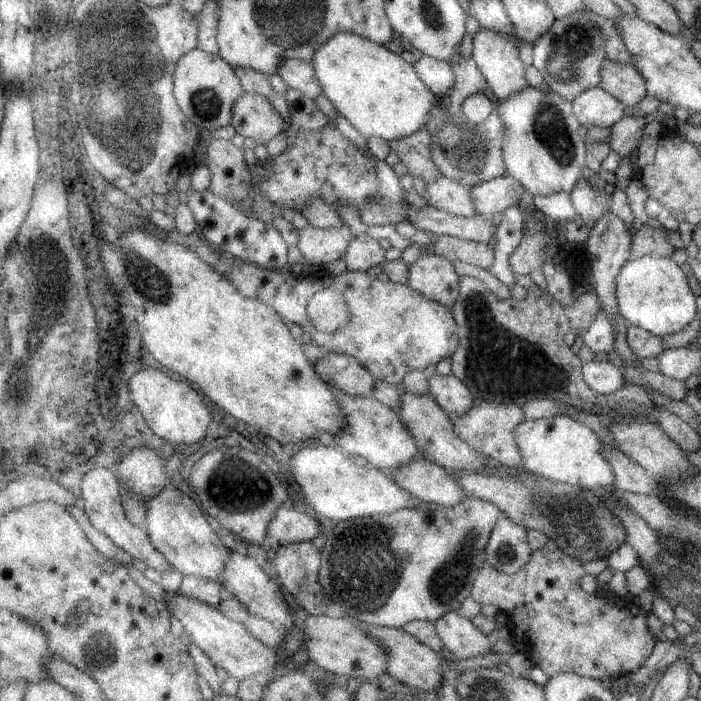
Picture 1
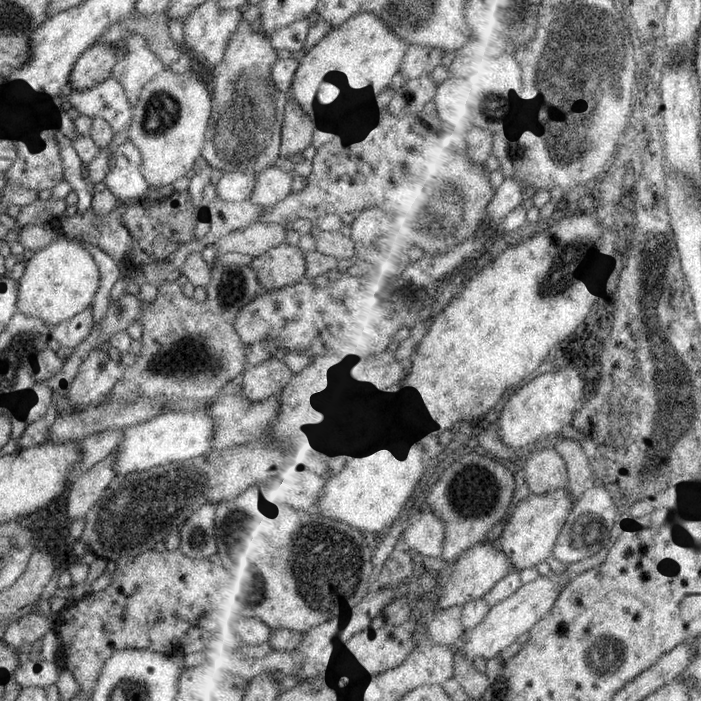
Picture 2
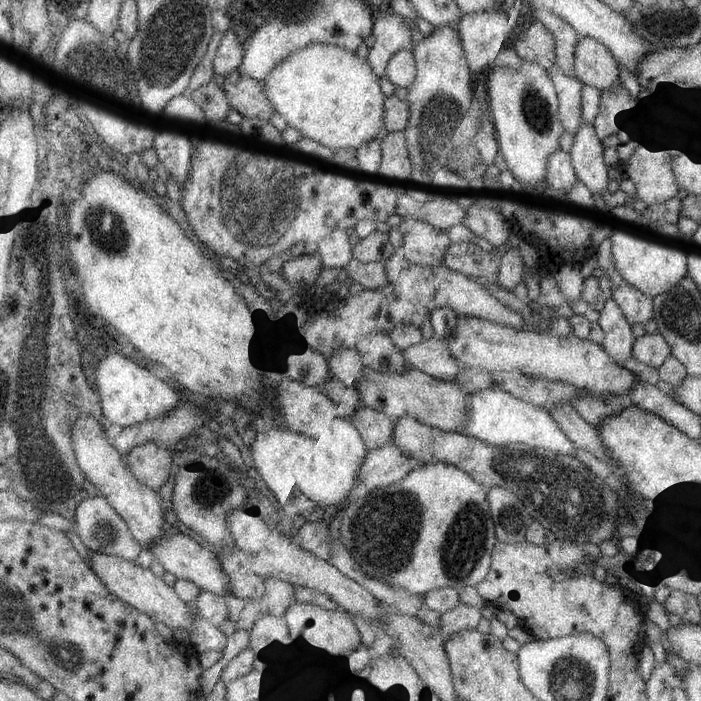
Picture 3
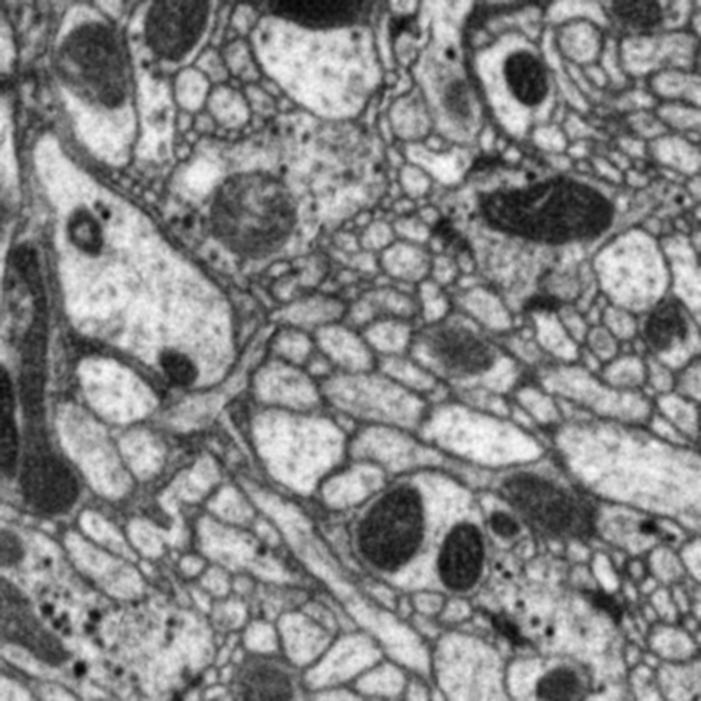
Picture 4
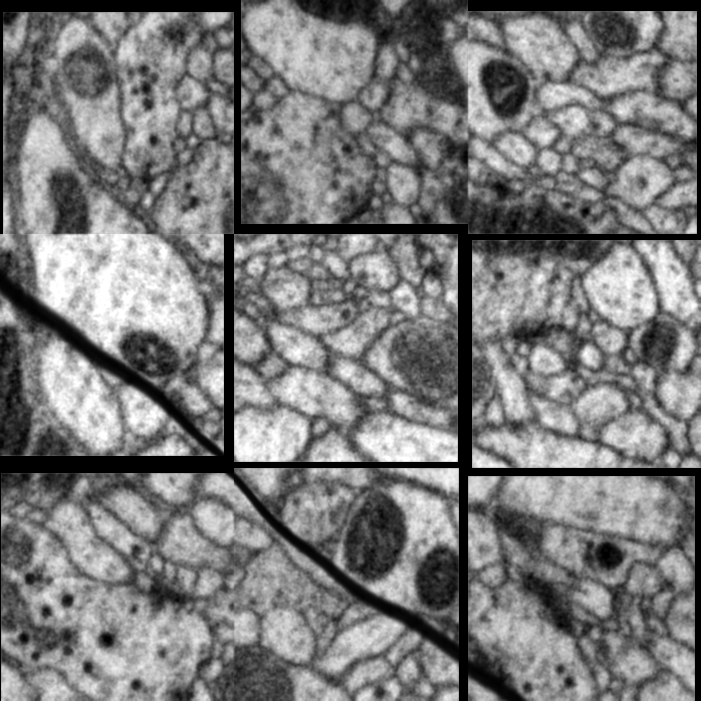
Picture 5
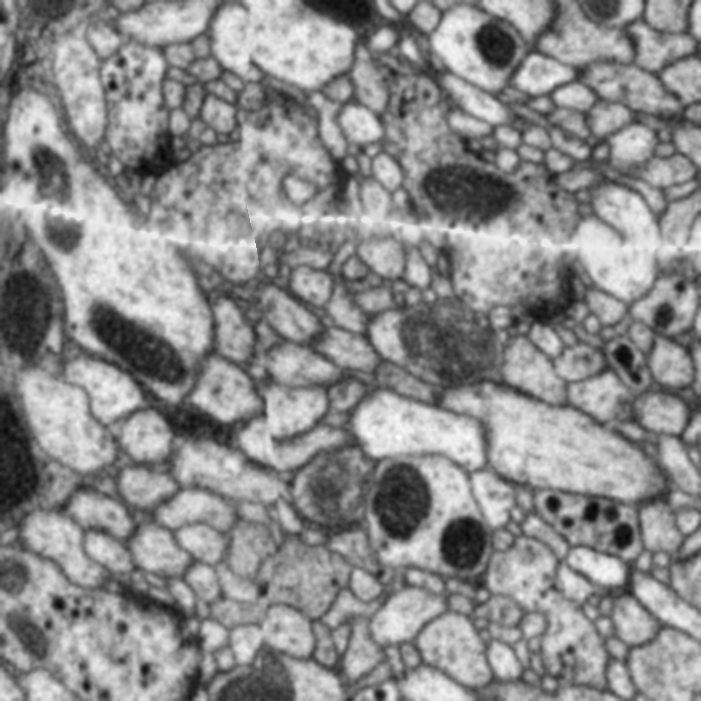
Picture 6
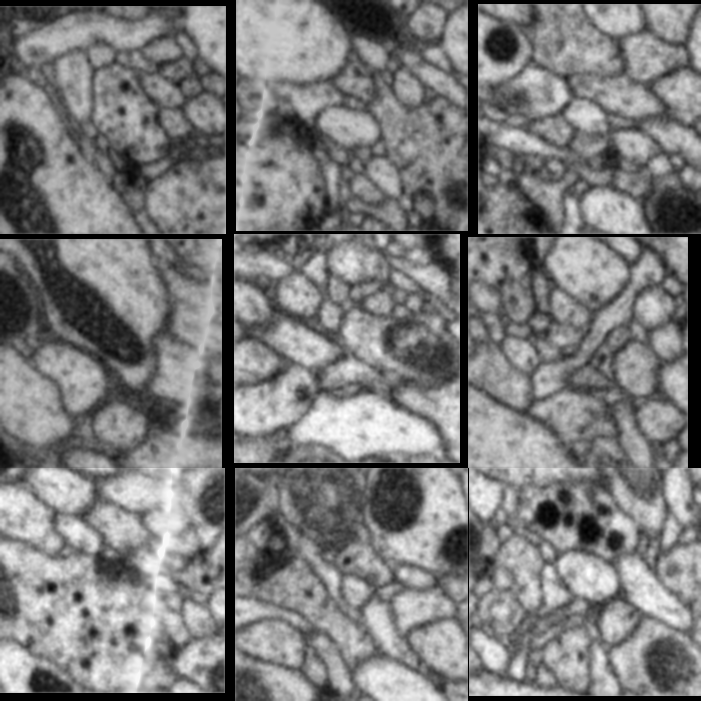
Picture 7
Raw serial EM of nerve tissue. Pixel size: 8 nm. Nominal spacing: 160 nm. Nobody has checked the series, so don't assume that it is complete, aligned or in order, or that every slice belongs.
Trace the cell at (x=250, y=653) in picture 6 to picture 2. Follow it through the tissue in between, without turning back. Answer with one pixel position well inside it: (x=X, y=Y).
(x=431, y=664)

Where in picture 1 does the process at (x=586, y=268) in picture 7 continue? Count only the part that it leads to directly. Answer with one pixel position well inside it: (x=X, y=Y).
(x=653, y=294)

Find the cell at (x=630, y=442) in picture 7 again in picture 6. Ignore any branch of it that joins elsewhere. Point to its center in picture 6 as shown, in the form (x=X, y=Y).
(x=686, y=478)

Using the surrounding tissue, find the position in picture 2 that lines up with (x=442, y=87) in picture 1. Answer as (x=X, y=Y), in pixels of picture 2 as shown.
(x=261, y=79)

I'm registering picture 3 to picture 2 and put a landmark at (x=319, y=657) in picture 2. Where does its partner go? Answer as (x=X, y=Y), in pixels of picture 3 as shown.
(x=386, y=630)

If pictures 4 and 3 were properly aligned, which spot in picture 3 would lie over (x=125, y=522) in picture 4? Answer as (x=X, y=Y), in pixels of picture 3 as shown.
(x=125, y=521)

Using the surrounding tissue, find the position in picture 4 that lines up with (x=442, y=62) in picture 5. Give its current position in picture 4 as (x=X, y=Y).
(x=441, y=60)

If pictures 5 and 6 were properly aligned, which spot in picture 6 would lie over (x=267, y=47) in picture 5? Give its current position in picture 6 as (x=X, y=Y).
(x=258, y=36)

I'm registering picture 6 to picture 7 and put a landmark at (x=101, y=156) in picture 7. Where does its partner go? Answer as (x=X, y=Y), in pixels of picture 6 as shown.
(x=104, y=159)

